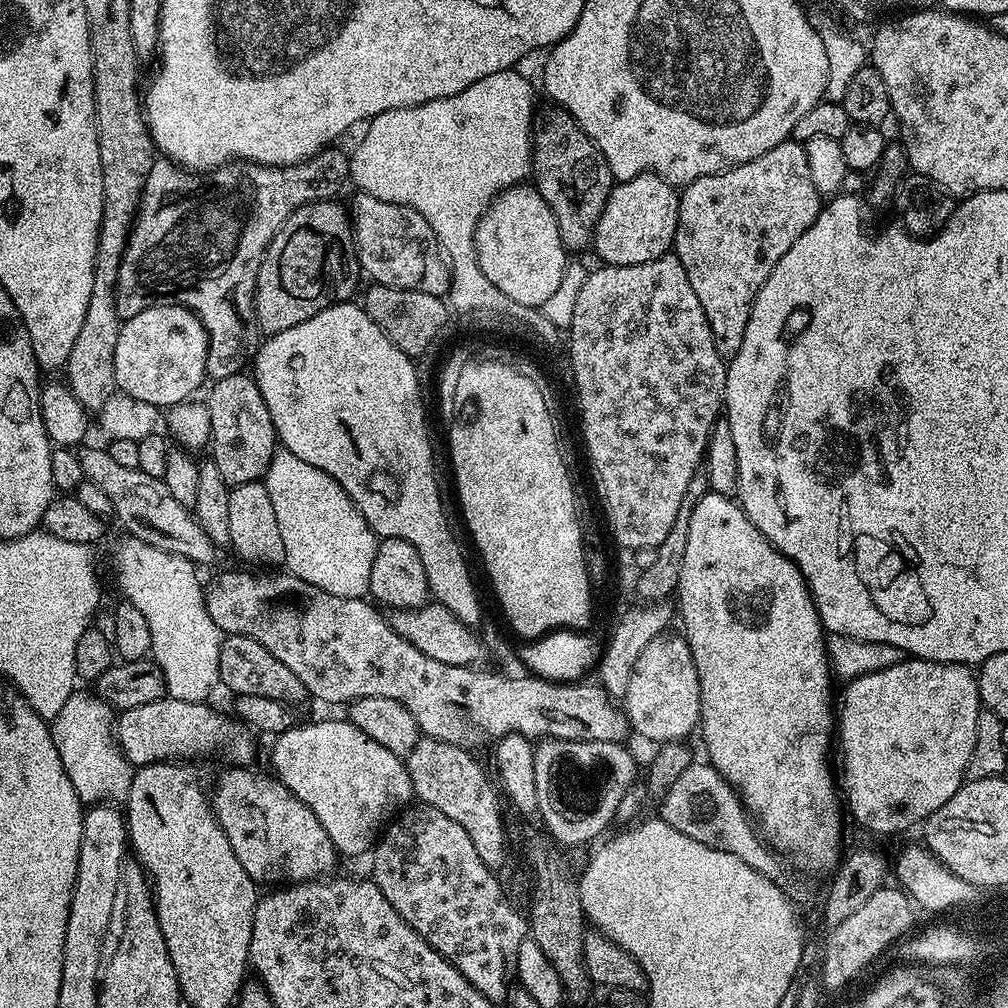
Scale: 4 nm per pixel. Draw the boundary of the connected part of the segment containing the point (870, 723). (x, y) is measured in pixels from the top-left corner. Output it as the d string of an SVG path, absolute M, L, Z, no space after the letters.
M904 658L899 664L889 669L878 670L877 673L868 673L856 679L847 681L843 685L844 693L838 696L838 715L834 720L834 748L840 751L840 772L838 768L838 788L842 793L843 803L852 811L852 816L864 828L872 832L881 832L884 836L892 836L895 832L904 832L907 828L923 825L930 814L934 814L965 783L968 774L970 754L974 754L974 742L978 730L978 714L982 711L980 702L980 685L975 671L967 664L939 664L933 660L917 660Z

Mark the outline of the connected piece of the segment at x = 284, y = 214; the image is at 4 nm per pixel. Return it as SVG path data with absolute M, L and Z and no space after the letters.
M329 146L301 164L285 168L233 160L212 169L203 178L188 178L192 180L186 181L184 188L192 193L180 200L181 169L167 159L157 159L146 178L144 198L118 270L116 309L121 321L134 318L134 314L142 314L142 310L155 304L181 304L200 319L208 335L207 379L215 382L244 372L247 364L249 367L253 363L256 350L262 343L252 303L256 297L256 279L264 252L294 210L313 204L315 200L331 201L335 197L332 195L344 183L349 183L348 162L349 157L345 153L343 156L336 146Z

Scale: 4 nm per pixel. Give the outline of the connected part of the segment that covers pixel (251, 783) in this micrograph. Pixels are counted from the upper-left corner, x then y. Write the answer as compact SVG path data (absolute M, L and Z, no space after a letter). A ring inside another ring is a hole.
M232 766L216 780L210 803L216 820L230 842L230 850L242 862L242 870L257 885L302 884L329 875L338 853L315 814L275 775L251 772L248 766Z

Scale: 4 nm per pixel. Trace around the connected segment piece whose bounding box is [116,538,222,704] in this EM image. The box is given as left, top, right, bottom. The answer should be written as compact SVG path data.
M124 538L116 548L116 584L124 588L127 603L142 610L146 622L150 626L152 639L151 659L164 671L164 691L169 696L178 698L182 702L199 704L207 701L208 695L215 688L221 687L220 671L218 670L218 654L222 633L218 626L214 626L214 618L206 610L204 588L197 565L182 558L178 554L170 554L166 550L158 550L146 542L135 538Z

